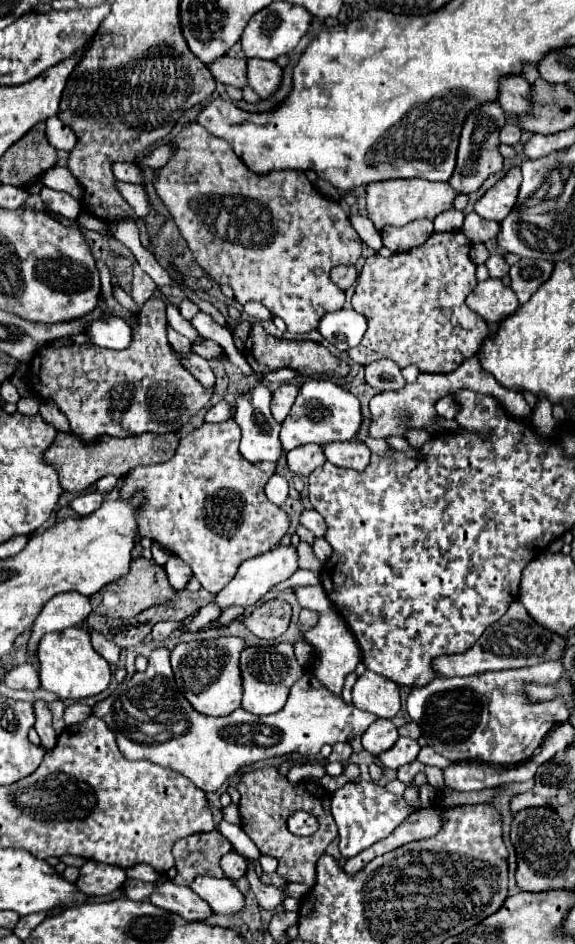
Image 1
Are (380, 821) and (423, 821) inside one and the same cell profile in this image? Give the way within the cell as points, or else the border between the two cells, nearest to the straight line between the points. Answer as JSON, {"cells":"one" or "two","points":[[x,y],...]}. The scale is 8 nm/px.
{"cells":"two","points":[[358,854],[366,852],[377,841],[390,837],[391,833],[394,833],[395,829],[399,828],[399,825],[402,825],[413,813],[417,812]]}

